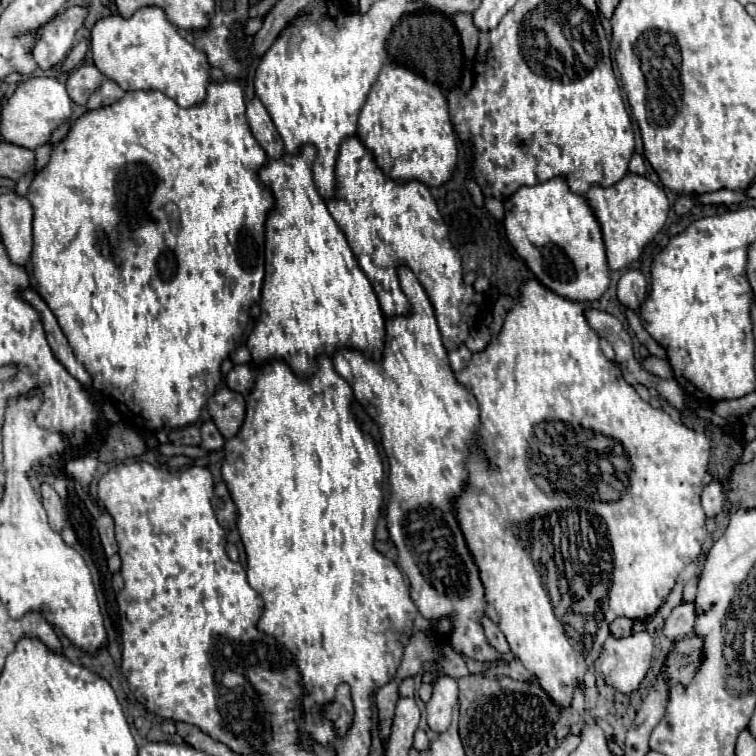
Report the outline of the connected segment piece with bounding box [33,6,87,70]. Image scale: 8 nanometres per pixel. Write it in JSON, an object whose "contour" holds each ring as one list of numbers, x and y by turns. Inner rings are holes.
{"contour":[[69,6,63,14,55,16,49,24,45,24,37,32,39,42,33,48,33,58,39,64,39,68,49,70,65,60,67,52,73,46,75,32,85,22,85,18,87,18,85,6]]}

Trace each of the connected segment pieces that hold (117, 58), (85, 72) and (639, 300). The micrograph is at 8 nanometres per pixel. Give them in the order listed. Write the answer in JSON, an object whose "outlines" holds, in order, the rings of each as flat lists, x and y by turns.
{"outlines":[[[141,8,129,20,119,14,105,16,91,30,91,50,95,66,123,90,161,90,183,108,195,106,207,96,211,66,205,52,179,36,161,8]],[[83,64,69,74,67,92,75,104,85,106,89,96,101,86,101,82,103,82,103,74,93,64]],[[627,270,617,284,617,298,623,306,639,312,647,296,647,282,639,270]]]}

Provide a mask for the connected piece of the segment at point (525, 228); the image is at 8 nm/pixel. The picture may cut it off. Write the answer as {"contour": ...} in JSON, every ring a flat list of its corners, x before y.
{"contour":[[563,176,551,178,543,184,535,186,521,186,517,192,513,192,505,202,505,234,515,252,525,260,527,268,533,272,533,276,551,292,569,298,569,300,581,300,581,302,595,302,601,298,601,294,609,286,609,266,605,256,605,244,601,236,601,226,587,202,585,196,575,194,569,190,567,180]]}

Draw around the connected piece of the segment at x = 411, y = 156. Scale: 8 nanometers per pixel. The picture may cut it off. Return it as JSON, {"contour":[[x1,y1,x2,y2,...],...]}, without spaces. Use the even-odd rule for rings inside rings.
{"contour":[[383,66,361,108,357,138,371,150,383,174,395,182,417,180,427,186,441,186,451,180,457,166,457,138,446,97,435,84,403,66]]}

